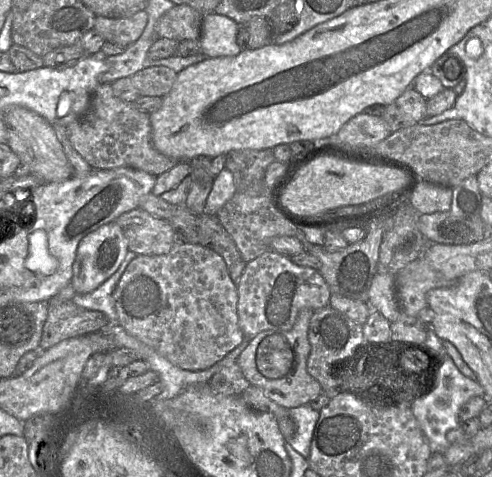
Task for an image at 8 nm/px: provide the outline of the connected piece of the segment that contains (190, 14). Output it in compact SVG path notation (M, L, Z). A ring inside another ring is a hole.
M174 5L156 24L158 38L199 40L204 15L189 5Z

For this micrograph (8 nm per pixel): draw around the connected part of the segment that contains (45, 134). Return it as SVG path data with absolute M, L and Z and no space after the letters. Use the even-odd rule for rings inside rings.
M17 105L6 108L3 119L8 133L7 144L21 163L30 168L31 174L39 177L43 183L62 182L72 177L69 161L52 124L39 114Z

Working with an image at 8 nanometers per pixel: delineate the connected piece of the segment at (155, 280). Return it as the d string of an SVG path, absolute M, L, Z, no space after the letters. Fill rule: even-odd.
M178 242L167 254L162 255L136 255L129 263L113 291L115 310L118 323L131 336L154 349L174 365L192 371L204 370L222 360L230 351L235 349L244 340L244 334L239 327L238 318L238 292L237 284L233 282L223 258L215 251L203 247L198 243Z

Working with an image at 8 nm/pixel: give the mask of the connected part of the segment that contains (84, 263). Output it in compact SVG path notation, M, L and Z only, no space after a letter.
M115 221L87 234L78 245L73 263L71 283L75 292L87 294L97 289L118 270L128 250L128 240Z

